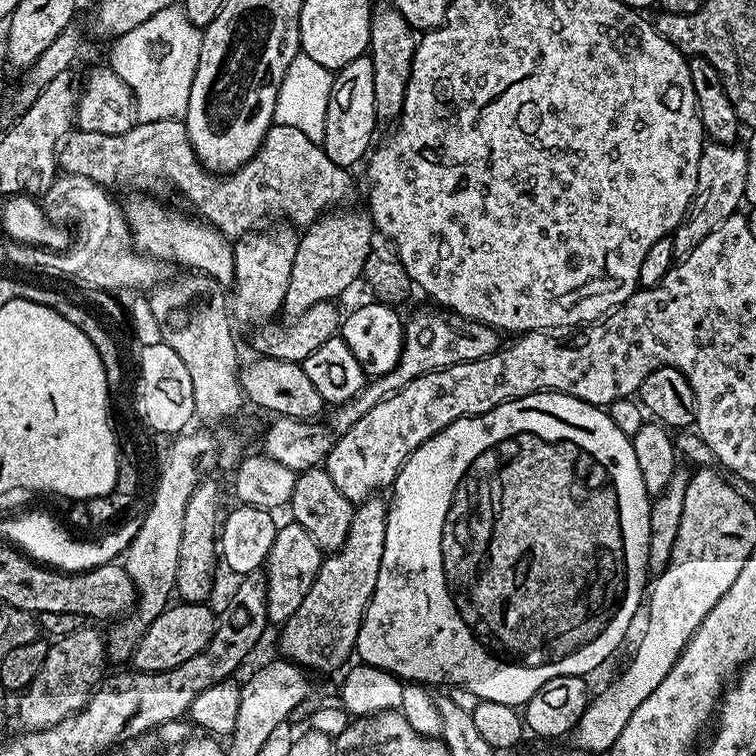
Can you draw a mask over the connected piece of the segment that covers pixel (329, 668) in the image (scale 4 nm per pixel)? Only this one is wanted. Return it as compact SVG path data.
M369 498L355 505L356 513L350 522L346 542L342 542L337 552L325 555L321 559L320 569L314 578L314 586L306 590L306 598L302 598L302 606L298 606L298 610L294 610L292 617L279 629L280 648L284 651L281 652L283 659L299 664L309 673L332 672L340 667L343 669L349 663L347 660L353 659L358 630L362 626L362 618L368 603L372 601L374 586L378 582L378 570L382 566L382 550L386 546L388 504L376 499Z

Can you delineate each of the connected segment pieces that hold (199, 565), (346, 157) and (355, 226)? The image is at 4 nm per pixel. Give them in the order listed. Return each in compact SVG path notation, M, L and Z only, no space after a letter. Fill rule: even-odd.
M209 478L201 479L199 486L190 494L190 502L186 502L186 514L182 518L182 543L178 550L178 578L176 592L181 601L199 604L207 601L212 592L212 579L218 568L218 541L222 512L219 512L220 494L216 484Z
M365 54L354 58L354 62L339 69L332 77L332 97L326 106L326 126L322 141L326 158L343 168L355 169L355 164L360 159L361 163L369 155L376 128L378 129L374 110L374 66L372 57Z
M329 210L307 225L299 233L294 254L294 266L290 270L290 282L286 285L283 315L289 321L296 321L310 306L318 302L335 301L355 280L364 275L366 258L371 254L374 241L372 217L360 212Z

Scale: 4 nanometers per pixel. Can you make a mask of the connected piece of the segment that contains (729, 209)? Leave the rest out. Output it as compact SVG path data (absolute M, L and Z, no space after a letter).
M705 143L704 153L698 158L698 182L692 195L692 204L686 210L682 222L672 233L672 245L677 257L683 258L710 234L726 218L737 215L738 209L744 204L746 190L746 158L747 151L743 147L731 144Z

